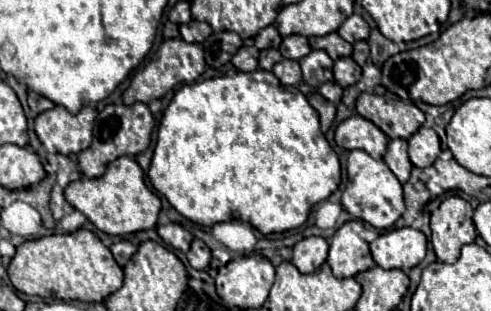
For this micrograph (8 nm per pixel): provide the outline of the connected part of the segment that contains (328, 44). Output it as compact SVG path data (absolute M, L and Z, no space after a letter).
M336 32L326 34L326 36L320 36L320 38L310 38L310 46L314 50L328 52L328 56L332 60L338 60L338 58L344 58L344 56L350 56L352 54L352 44L348 44Z

